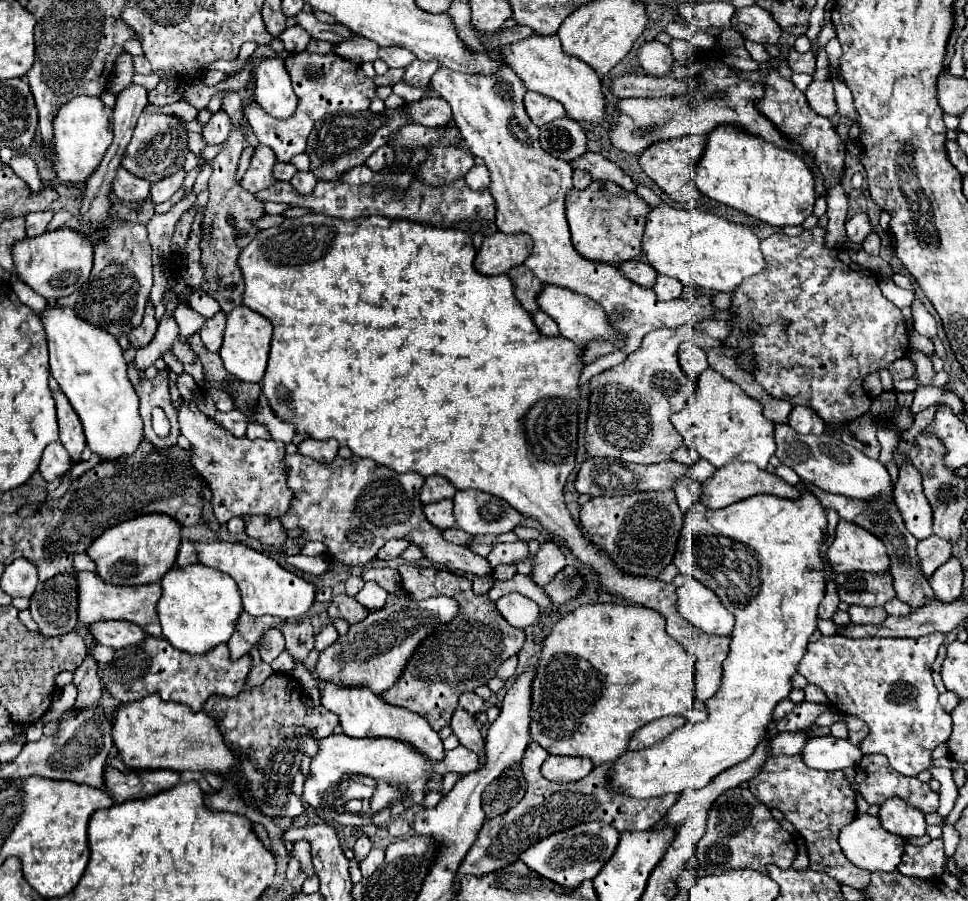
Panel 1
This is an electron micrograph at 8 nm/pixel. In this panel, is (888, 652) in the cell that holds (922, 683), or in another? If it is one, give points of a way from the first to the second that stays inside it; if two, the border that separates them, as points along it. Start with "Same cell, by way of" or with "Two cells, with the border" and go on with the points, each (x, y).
Same cell, by way of (905, 664)

